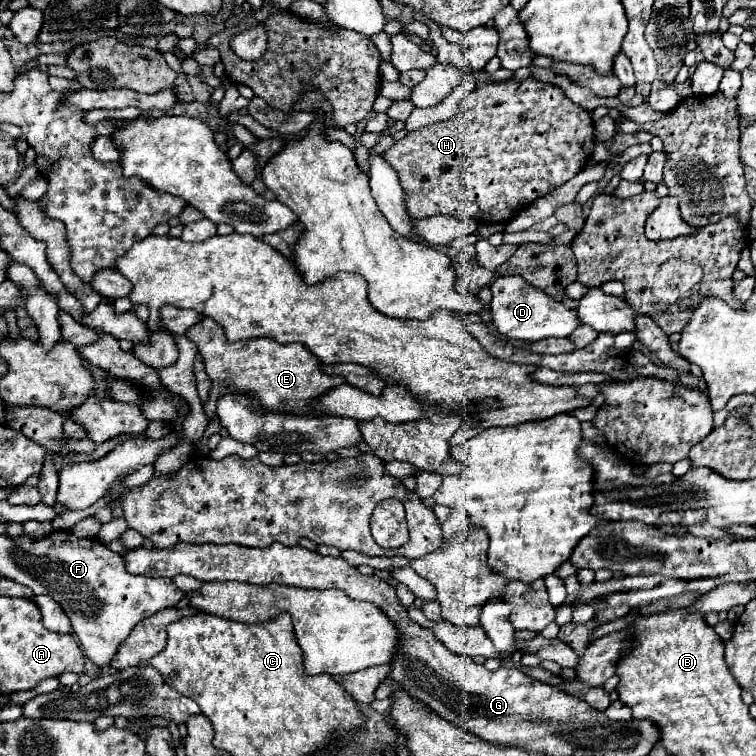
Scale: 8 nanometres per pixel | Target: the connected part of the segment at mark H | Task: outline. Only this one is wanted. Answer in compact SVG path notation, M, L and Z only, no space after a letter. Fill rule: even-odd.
M530 76L472 90L462 100L454 118L408 132L388 152L384 152L384 158L398 172L404 188L406 210L412 218L446 214L470 218L478 224L502 224L512 220L524 206L574 178L586 166L592 152L594 122L590 114L566 98L562 88L544 84Z

